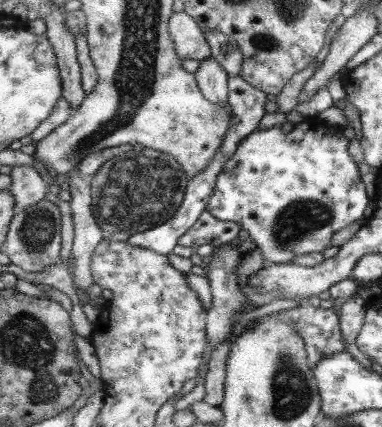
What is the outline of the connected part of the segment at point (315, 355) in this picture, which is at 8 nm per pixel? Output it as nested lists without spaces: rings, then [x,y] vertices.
[[[353,297],[331,300],[329,304],[324,304],[318,308],[309,303],[298,307],[287,307],[278,312],[272,312],[270,316],[276,316],[278,320],[286,320],[293,326],[294,332],[302,336],[302,340],[304,340],[304,345],[309,355],[309,365],[315,367],[322,359],[334,353],[344,352],[344,335],[341,333],[340,317],[336,313],[336,306],[341,306],[352,298]]]

